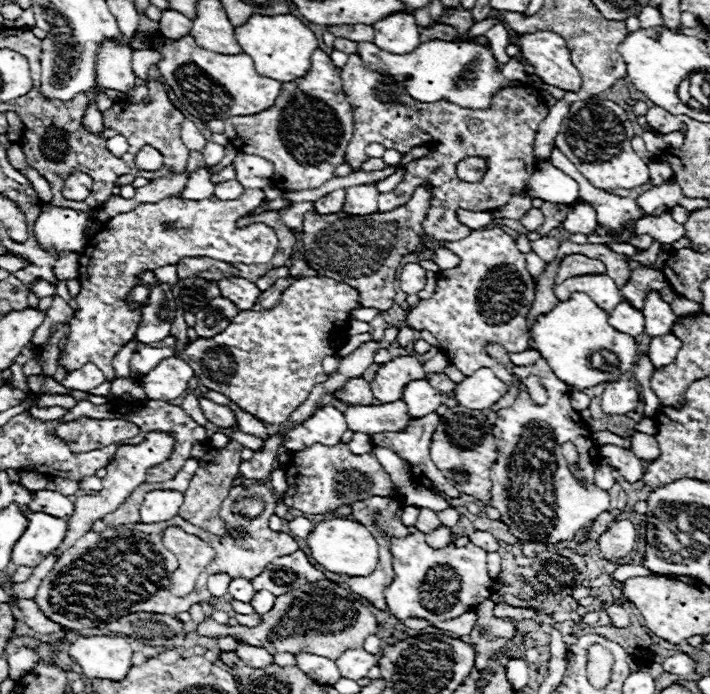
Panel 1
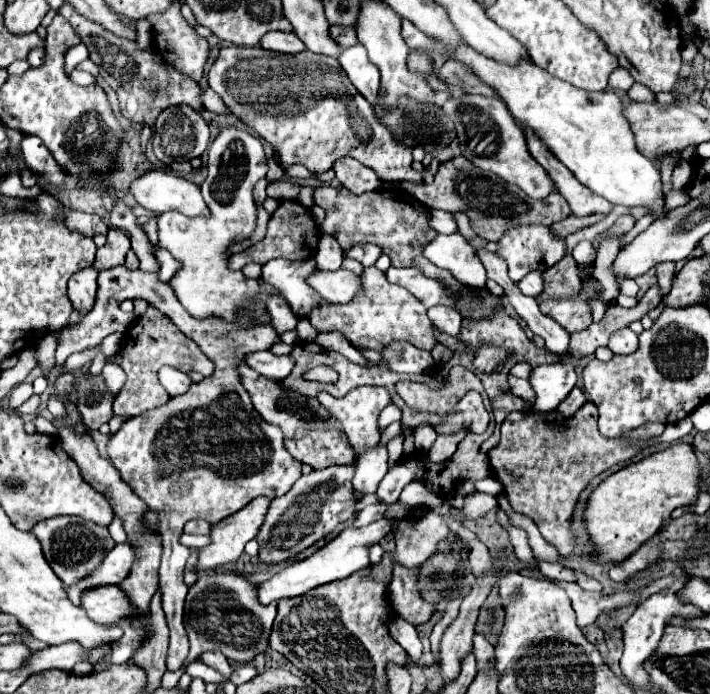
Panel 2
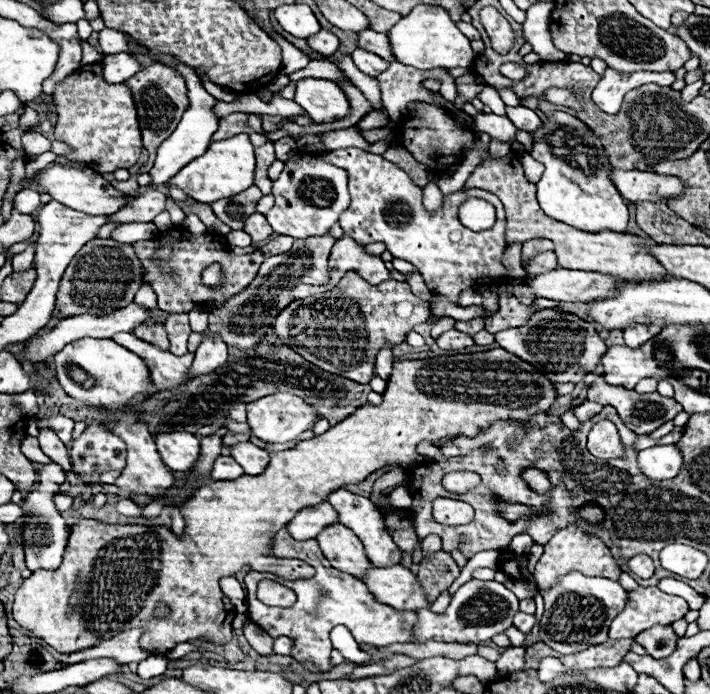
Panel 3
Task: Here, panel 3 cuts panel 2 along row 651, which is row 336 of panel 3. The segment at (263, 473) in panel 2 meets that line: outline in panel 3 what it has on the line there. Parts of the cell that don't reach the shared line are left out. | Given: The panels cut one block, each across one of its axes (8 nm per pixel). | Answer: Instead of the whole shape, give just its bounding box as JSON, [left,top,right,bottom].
[164,314,190,354]

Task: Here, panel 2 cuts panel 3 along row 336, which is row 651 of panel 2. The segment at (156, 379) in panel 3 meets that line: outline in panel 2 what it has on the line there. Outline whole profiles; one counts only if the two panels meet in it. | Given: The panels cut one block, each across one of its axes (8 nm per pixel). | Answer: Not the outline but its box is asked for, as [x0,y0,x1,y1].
[82,586,150,673]

